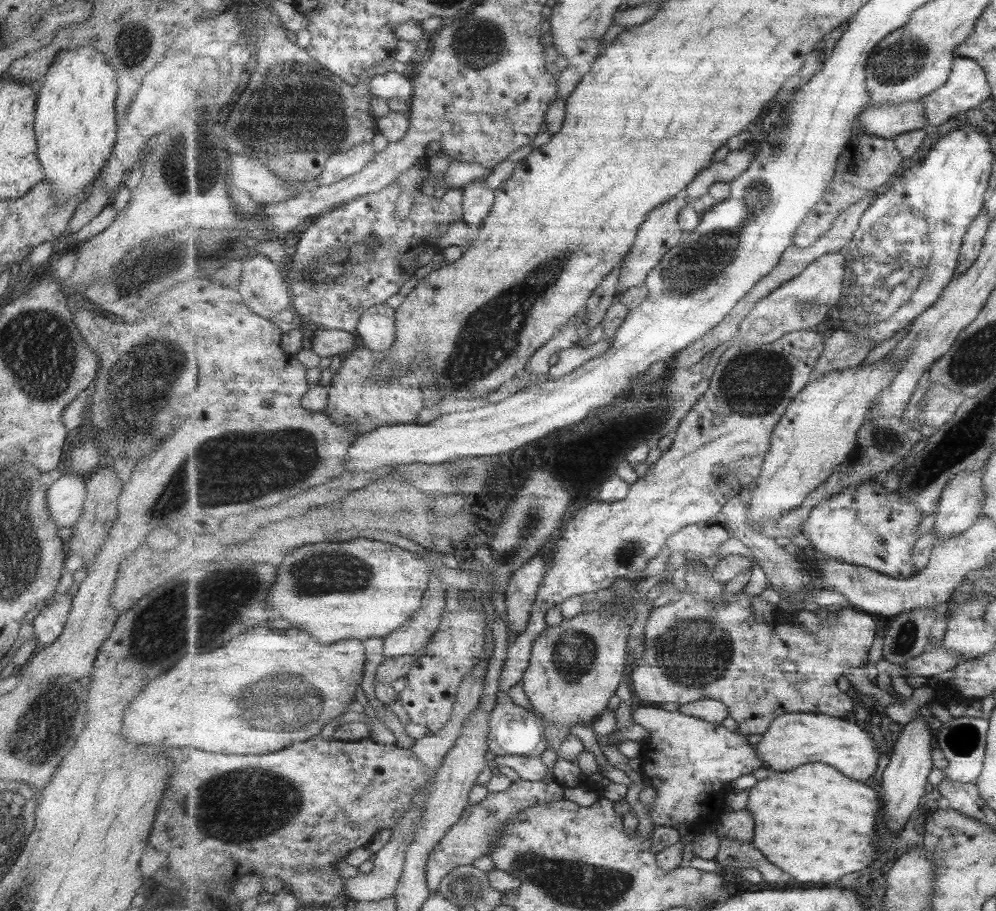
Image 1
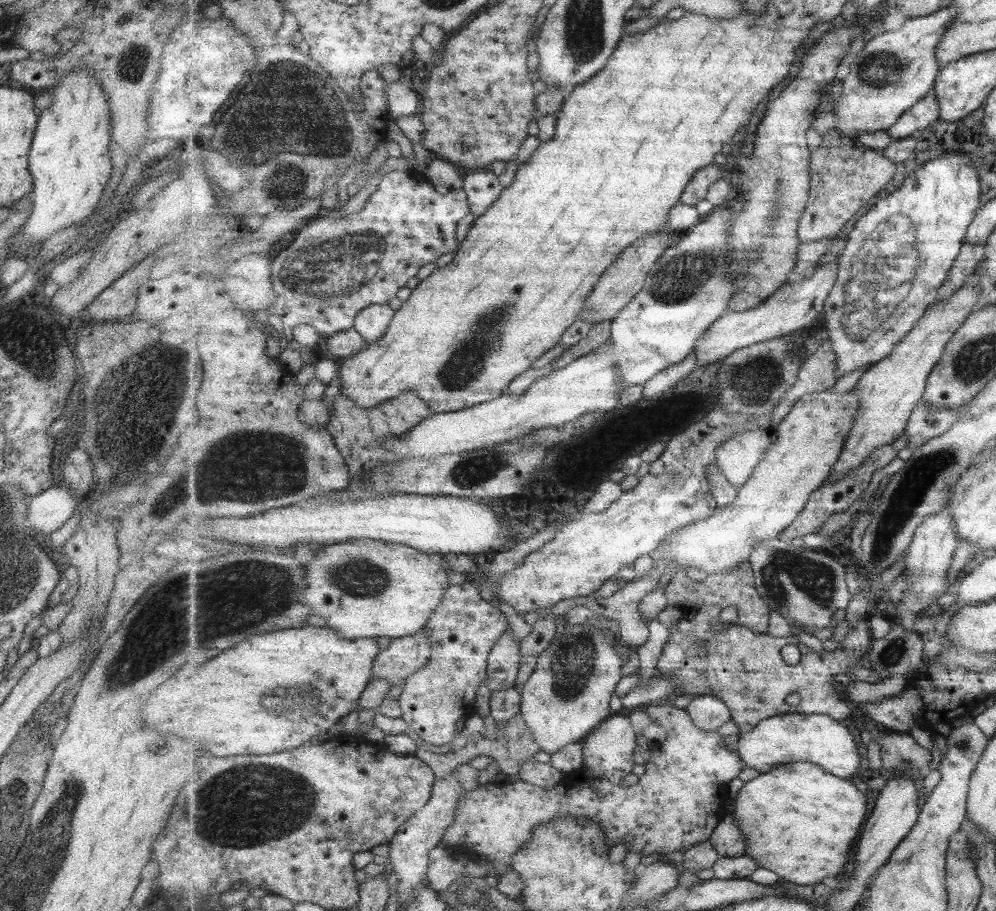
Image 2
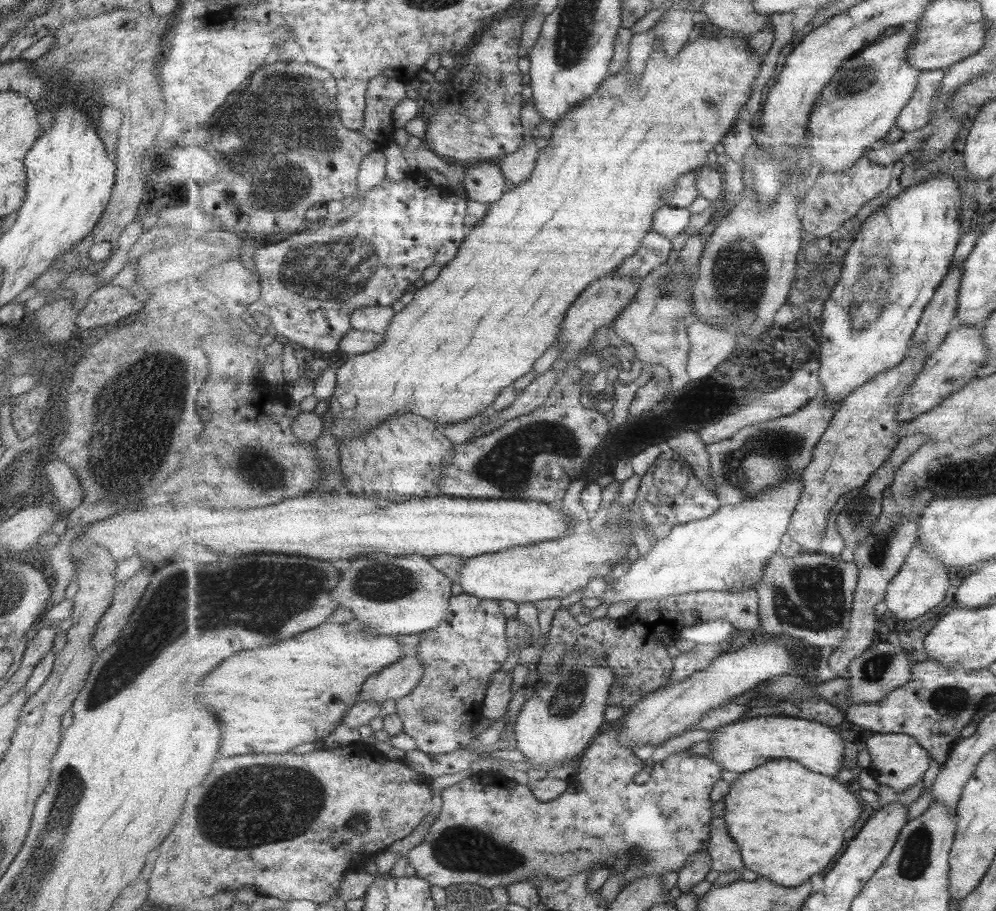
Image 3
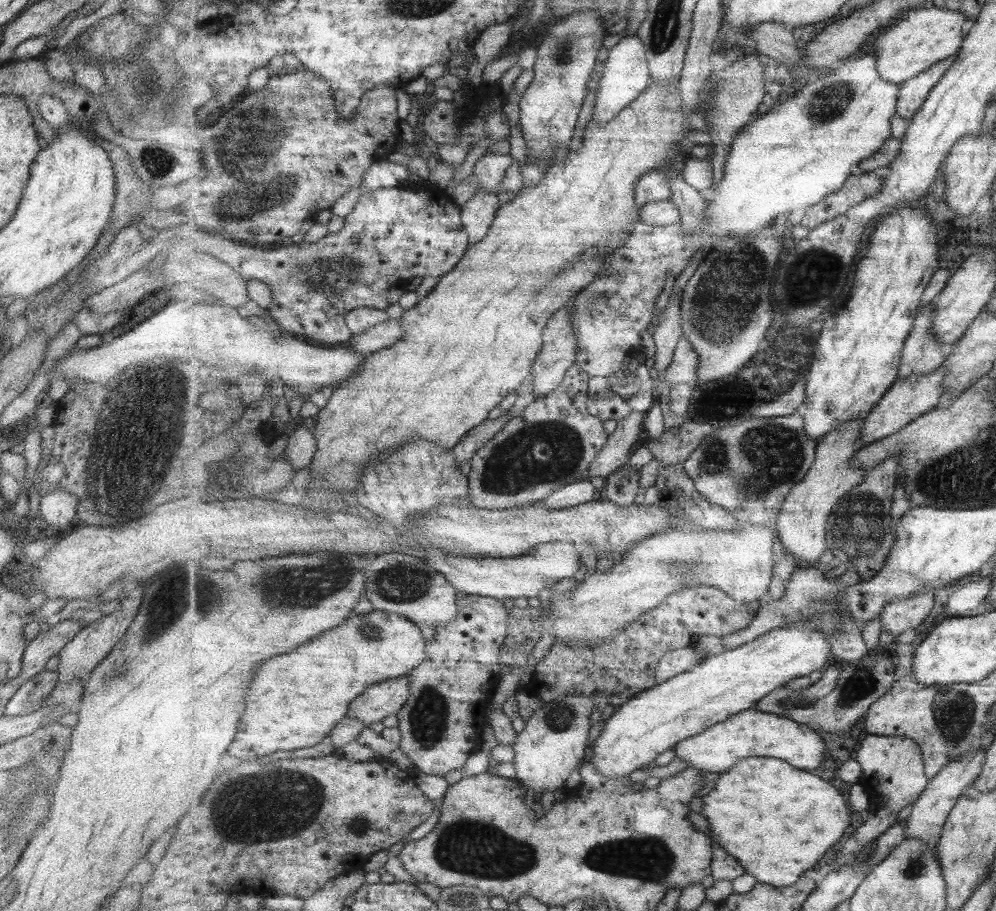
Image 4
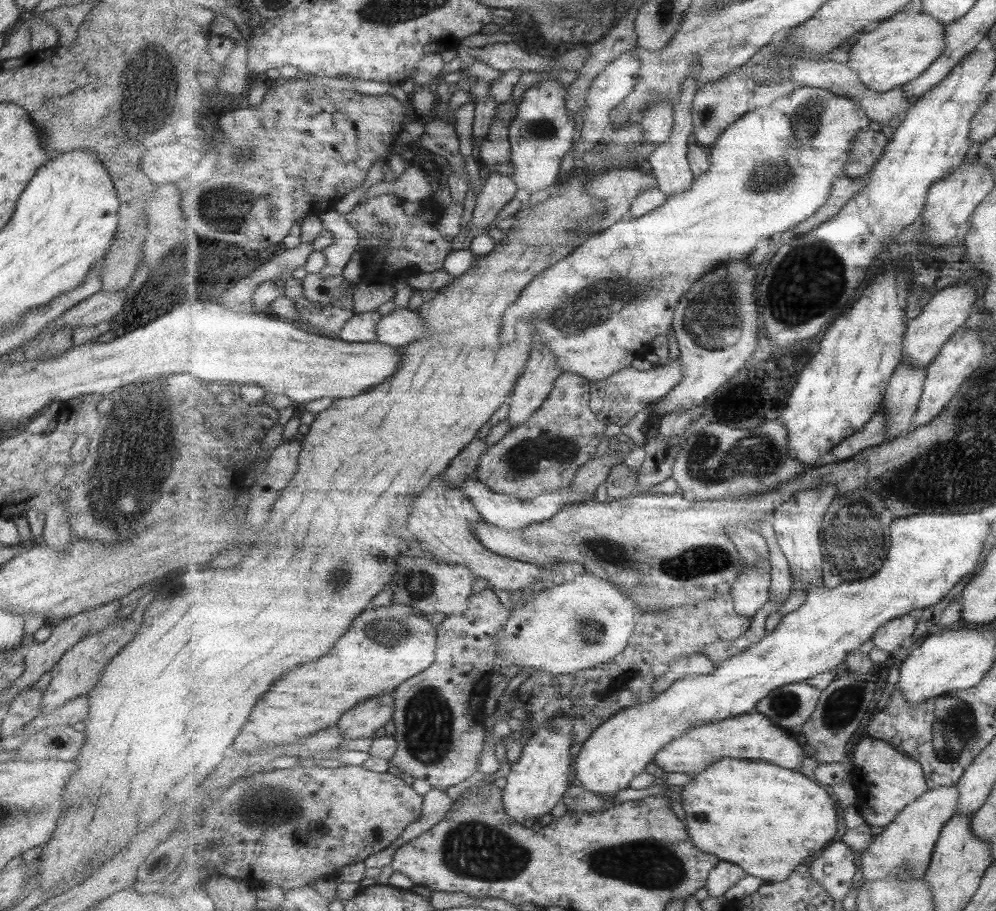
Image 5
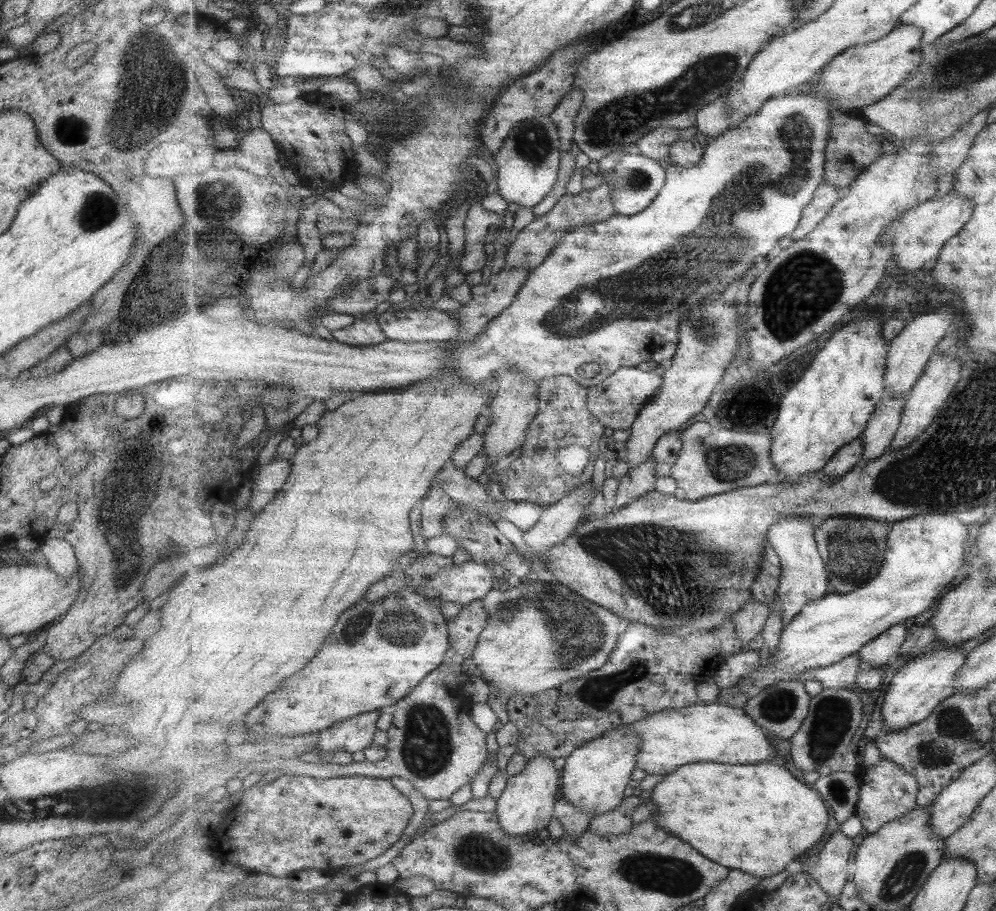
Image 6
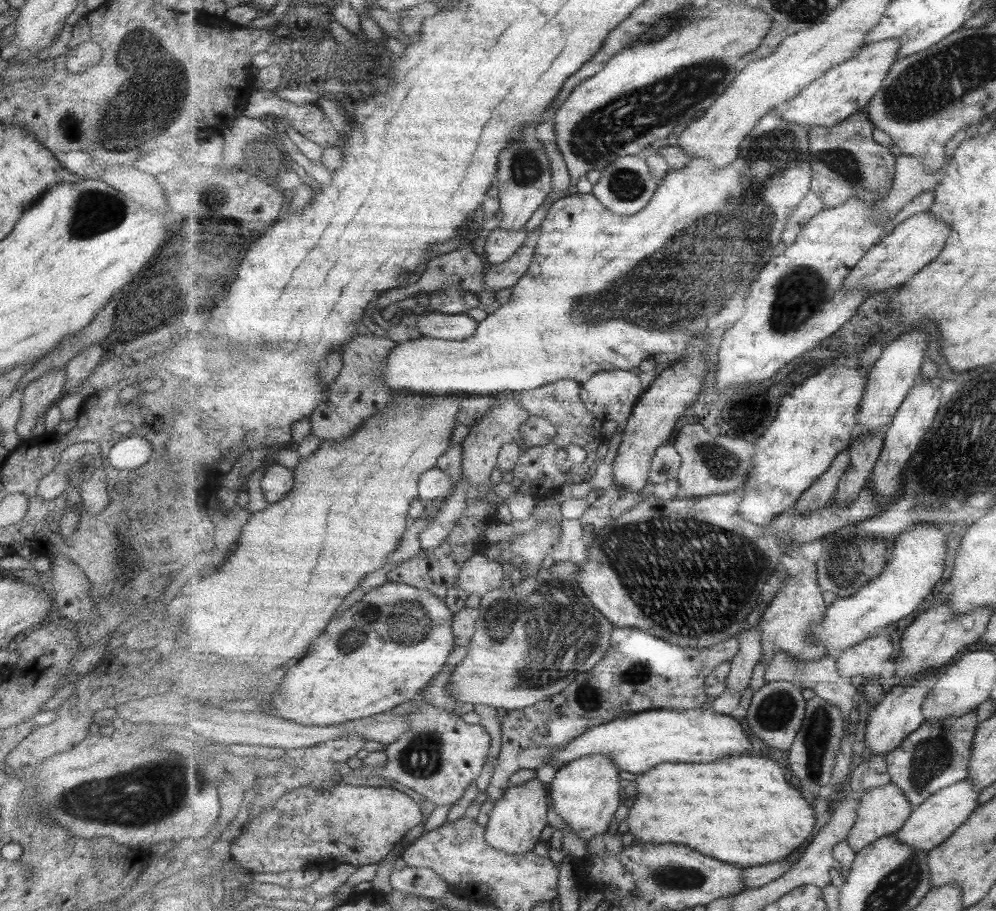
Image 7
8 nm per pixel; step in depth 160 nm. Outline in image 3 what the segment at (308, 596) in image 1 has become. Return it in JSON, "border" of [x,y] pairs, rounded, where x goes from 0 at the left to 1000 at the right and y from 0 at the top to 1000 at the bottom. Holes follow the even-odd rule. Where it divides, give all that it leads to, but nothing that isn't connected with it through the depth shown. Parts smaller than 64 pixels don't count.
{"border":[[[364,607],[353,614],[341,632],[340,643],[331,653],[340,666],[353,672],[354,681],[367,687],[372,696],[398,698],[436,693],[452,671],[456,640],[424,608]]]}

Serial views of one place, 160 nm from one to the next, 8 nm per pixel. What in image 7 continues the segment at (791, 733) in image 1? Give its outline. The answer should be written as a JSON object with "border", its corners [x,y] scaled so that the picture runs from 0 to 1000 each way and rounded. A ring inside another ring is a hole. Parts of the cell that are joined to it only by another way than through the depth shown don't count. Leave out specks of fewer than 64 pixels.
{"border":[[[660,778],[644,782],[634,788],[615,790],[599,797],[579,812],[573,813],[569,821],[556,828],[551,840],[566,842],[569,838],[589,829],[609,829],[622,845],[640,852],[652,847],[666,838],[704,838],[718,836],[731,830],[755,828],[756,817],[744,793],[735,785],[718,782],[718,778]]]}

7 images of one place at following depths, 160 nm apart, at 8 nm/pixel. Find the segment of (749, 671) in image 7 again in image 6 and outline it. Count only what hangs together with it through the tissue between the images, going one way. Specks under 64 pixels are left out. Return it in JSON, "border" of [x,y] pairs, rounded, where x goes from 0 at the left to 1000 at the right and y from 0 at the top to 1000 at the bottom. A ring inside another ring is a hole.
{"border":[[[755,653],[735,676],[741,699],[747,705],[746,716],[751,714],[751,707],[757,704],[761,696],[765,696],[774,671],[773,664],[763,662]]]}

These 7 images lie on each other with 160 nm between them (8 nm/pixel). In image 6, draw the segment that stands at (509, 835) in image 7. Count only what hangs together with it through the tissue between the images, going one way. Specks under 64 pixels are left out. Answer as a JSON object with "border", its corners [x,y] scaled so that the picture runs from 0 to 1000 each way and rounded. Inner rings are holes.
{"border":[[[546,828],[531,833],[529,841],[509,855],[509,862],[499,877],[498,892],[508,914],[529,918],[548,909],[556,897],[560,877],[565,873],[565,845],[559,845],[557,834]]]}

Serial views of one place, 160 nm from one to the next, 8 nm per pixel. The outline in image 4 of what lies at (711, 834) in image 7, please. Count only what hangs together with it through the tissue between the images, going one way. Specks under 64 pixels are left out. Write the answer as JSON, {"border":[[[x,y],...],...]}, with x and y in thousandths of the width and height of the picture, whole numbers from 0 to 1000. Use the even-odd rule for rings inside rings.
{"border":[[[783,832],[746,833],[740,841],[726,849],[720,858],[720,867],[708,876],[708,896],[712,898],[714,911],[724,929],[742,942],[742,946],[761,968],[780,975],[796,973],[810,955],[818,953],[846,920],[846,913],[856,902],[856,894],[853,877],[848,876],[836,861],[814,847],[796,843]]]}

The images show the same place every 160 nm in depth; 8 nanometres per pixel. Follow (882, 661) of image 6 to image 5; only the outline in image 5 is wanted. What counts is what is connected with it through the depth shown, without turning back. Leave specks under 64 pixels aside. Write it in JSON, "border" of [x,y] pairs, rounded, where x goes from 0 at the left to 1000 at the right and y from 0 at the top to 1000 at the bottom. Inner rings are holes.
{"border":[[[917,672],[910,675],[903,675],[901,679],[894,681],[878,696],[879,710],[887,712],[893,718],[898,714],[903,714],[905,707],[909,705],[909,700],[917,698],[919,689],[921,689],[922,673]]]}

